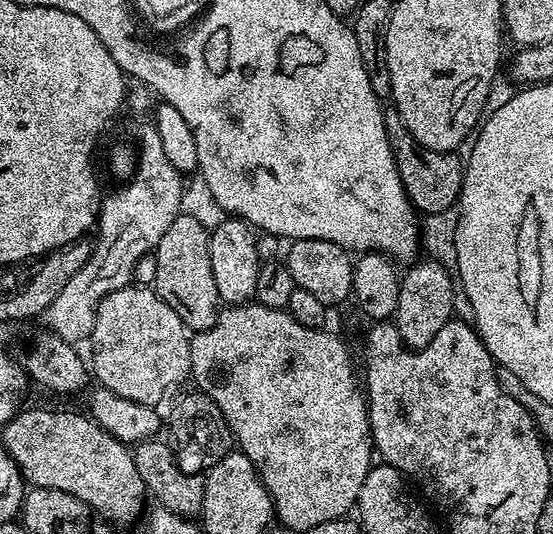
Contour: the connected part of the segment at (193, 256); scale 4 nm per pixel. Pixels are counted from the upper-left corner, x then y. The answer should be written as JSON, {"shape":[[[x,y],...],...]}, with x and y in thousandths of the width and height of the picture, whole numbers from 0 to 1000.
{"shape":[[[325,397],[324,406],[313,410],[306,433],[298,433],[298,440],[291,440],[291,455],[284,455],[277,476],[284,485],[284,515],[277,539],[284,554],[298,560],[298,567],[306,567],[313,582],[320,582],[327,605],[335,605],[340,618],[358,620],[385,612],[400,584],[400,566],[392,552],[392,530],[385,522],[385,493],[378,485],[382,440],[376,423],[367,423],[349,401],[338,397]]]}

